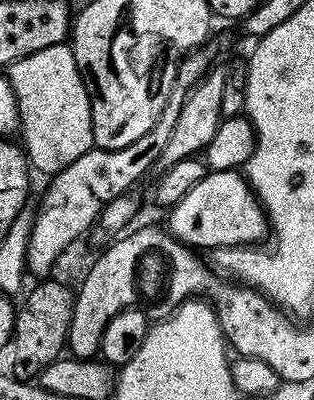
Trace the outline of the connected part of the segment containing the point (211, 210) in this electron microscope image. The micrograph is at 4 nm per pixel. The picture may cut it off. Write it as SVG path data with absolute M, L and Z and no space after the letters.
M240 170L209 171L173 207L168 208L167 230L173 238L190 249L201 247L248 247L262 242L271 228L265 218L265 208L253 194L248 179Z

